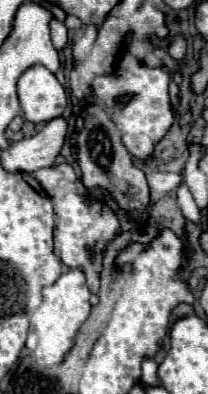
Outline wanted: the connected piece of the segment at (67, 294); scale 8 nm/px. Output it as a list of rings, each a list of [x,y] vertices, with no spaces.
[[[80,269],[62,273],[54,285],[42,289],[42,305],[30,317],[30,327],[38,335],[38,343],[42,347],[34,351],[34,357],[42,361],[46,367],[60,365],[64,361],[64,355],[72,349],[80,325],[90,315],[88,299],[90,299],[90,291],[86,287],[86,279]]]

